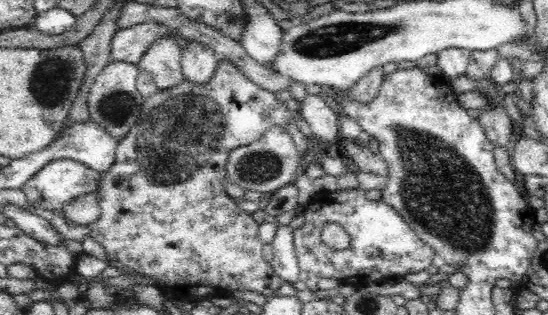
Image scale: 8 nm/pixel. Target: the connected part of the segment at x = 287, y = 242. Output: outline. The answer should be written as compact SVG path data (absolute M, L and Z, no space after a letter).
M289 225L278 226L272 239L273 259L270 262L282 282L299 281L299 263L295 254L293 231Z

